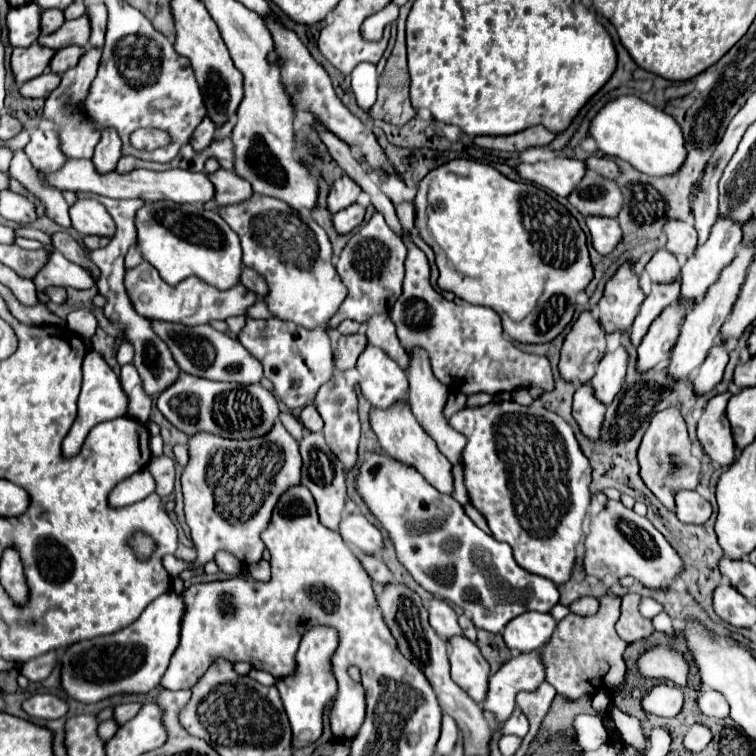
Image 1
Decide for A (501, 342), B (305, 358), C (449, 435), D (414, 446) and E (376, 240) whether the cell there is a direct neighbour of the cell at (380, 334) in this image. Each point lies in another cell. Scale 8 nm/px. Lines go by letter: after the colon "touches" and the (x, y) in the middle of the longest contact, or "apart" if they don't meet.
A: touches (397, 336)
B: apart
C: touches (408, 364)
D: apart
E: touches (372, 316)

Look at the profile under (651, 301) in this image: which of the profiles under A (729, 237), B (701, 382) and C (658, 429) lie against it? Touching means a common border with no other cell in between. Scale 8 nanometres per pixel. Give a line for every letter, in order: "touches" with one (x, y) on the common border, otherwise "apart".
A: touches (680, 286)
B: apart
C: apart

